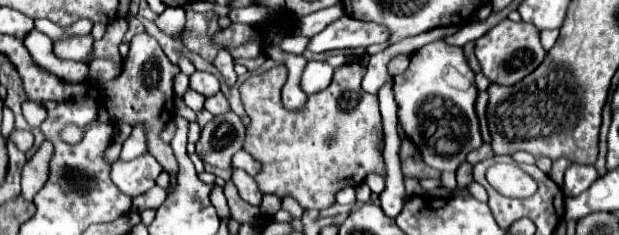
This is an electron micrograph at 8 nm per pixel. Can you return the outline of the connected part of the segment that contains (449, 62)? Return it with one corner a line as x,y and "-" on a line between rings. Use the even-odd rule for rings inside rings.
433,41
423,45
411,55
411,63
403,75
395,77
395,101
399,105
397,117
403,127
403,133
419,147
423,161
439,171
457,171
465,161
465,155
479,147
481,133
479,121
475,115
475,75
469,69
461,47
449,45
445,41
-
445,141
457,145
455,153
443,153

